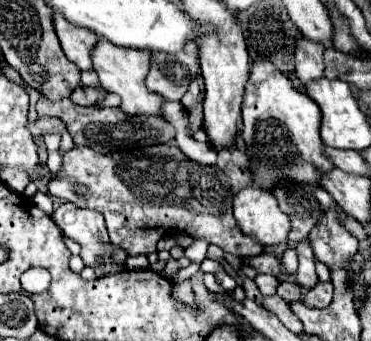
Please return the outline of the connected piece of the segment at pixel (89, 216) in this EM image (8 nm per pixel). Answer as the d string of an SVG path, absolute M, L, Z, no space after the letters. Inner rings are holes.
M63 203L59 209L55 209L53 221L65 235L81 245L81 257L87 267L95 269L97 277L117 275L125 269L111 257L113 251L109 247L109 235L103 215L99 215L97 211L79 209L71 203Z

